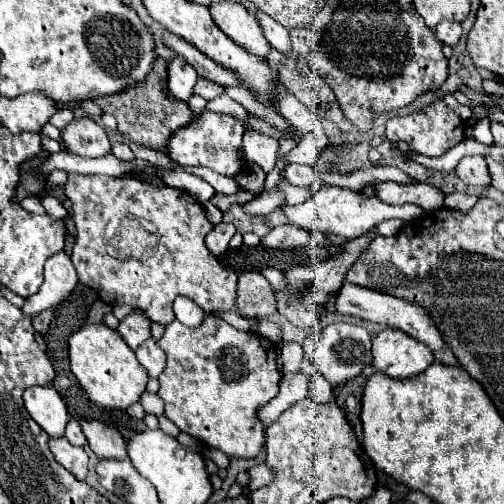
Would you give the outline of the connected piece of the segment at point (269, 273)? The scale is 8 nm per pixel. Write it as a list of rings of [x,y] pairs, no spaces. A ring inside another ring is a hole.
[[[272,267],[258,269],[257,271],[260,272],[276,290],[285,290],[287,284],[283,276],[283,271]]]

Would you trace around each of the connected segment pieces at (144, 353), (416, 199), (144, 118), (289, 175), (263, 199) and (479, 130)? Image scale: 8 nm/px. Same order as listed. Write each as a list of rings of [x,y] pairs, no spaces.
[[[145,340],[137,350],[135,350],[137,360],[141,362],[141,366],[145,366],[145,370],[149,372],[151,378],[157,378],[161,374],[161,370],[165,368],[165,352],[157,346],[155,340]]]
[[[375,182],[375,194],[387,204],[417,204],[427,212],[443,208],[445,194],[431,184],[397,184],[397,182]]]
[[[157,58],[153,64],[153,70],[145,76],[143,82],[137,82],[133,88],[127,88],[123,92],[93,100],[99,108],[103,108],[103,112],[113,114],[117,118],[121,134],[153,150],[165,150],[165,142],[169,140],[169,134],[185,126],[185,122],[189,122],[189,118],[193,118],[195,114],[189,110],[185,102],[177,102],[175,98],[169,98],[169,92],[165,90],[165,66],[167,62],[163,58]]]
[[[289,164],[285,168],[285,178],[287,182],[295,184],[295,186],[309,186],[311,182],[315,182],[315,170],[311,166],[305,164]]]
[[[277,186],[275,190],[263,192],[263,194],[259,194],[255,200],[243,204],[243,212],[245,212],[247,216],[267,216],[267,214],[273,212],[273,210],[279,206],[279,202],[283,202],[283,200],[285,200],[285,196],[283,196],[281,188]]]
[[[479,120],[475,126],[467,128],[465,130],[465,138],[469,140],[475,140],[479,144],[485,144],[485,146],[493,146],[493,134],[491,134],[491,126],[489,126],[489,120]]]

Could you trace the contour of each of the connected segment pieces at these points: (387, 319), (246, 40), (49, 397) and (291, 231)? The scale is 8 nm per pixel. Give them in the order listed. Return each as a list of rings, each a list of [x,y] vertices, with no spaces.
[[[343,282],[337,298],[335,298],[335,310],[339,314],[347,314],[347,316],[355,316],[361,320],[369,320],[387,328],[395,328],[395,330],[403,330],[405,334],[421,340],[423,344],[427,344],[431,350],[439,350],[445,346],[443,338],[437,334],[437,328],[433,326],[433,322],[429,322],[429,316],[425,314],[425,310],[421,310],[421,306],[413,306],[411,302],[405,302],[401,298],[389,296],[389,294],[381,294],[377,290],[371,288],[363,288],[357,284],[349,284]]]
[[[213,2],[209,4],[209,12],[229,38],[245,46],[251,54],[267,58],[269,44],[261,38],[261,28],[257,28],[257,22],[253,22],[253,16],[241,2]]]
[[[33,386],[23,394],[25,408],[31,418],[51,436],[63,436],[65,424],[69,420],[69,412],[59,392],[53,386]]]
[[[281,224],[281,226],[273,226],[261,238],[261,244],[265,248],[285,250],[285,248],[297,248],[297,246],[307,246],[307,244],[325,244],[325,236],[313,236],[293,224]]]

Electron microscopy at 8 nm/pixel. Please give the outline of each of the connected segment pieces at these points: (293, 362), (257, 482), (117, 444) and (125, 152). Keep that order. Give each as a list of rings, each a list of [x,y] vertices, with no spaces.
[[[281,342],[279,344],[277,364],[283,374],[297,372],[301,368],[301,358],[303,358],[303,348],[299,344],[295,344],[295,342]]]
[[[257,464],[257,466],[253,466],[247,474],[249,474],[249,484],[247,484],[249,490],[257,490],[257,488],[261,488],[265,482],[269,482],[269,478],[273,478],[273,474],[269,474],[269,470],[267,470],[265,464]]]
[[[81,420],[79,424],[83,428],[83,434],[85,434],[91,450],[99,458],[115,458],[115,460],[127,458],[127,444],[117,430],[105,426],[97,420],[91,420],[91,422]]]
[[[117,142],[117,144],[113,144],[113,150],[111,150],[119,160],[123,160],[123,162],[131,162],[135,156],[133,156],[133,152],[131,152],[131,148],[127,146],[127,144],[123,144],[123,142]]]

